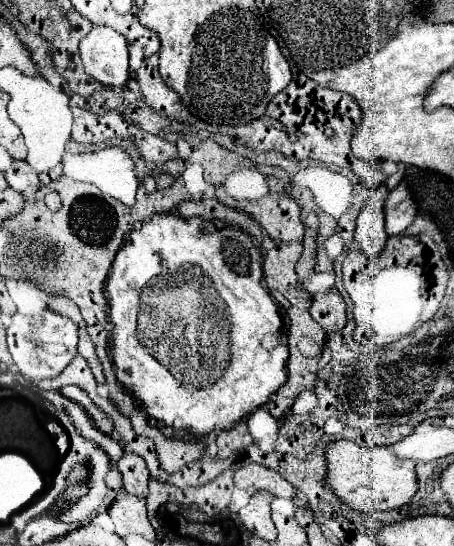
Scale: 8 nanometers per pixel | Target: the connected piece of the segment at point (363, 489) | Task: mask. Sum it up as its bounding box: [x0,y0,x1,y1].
[324,439,418,513]

